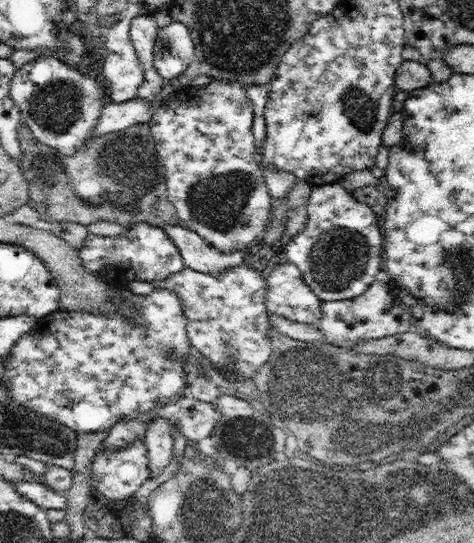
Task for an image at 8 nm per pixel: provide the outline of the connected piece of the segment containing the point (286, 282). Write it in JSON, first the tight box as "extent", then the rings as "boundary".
{"extent":[265,259,323,324],"boundary":[[[278,259],[266,282],[265,306],[268,315],[283,316],[303,324],[319,324],[323,314],[322,300],[304,282],[297,266],[288,260]]]}

